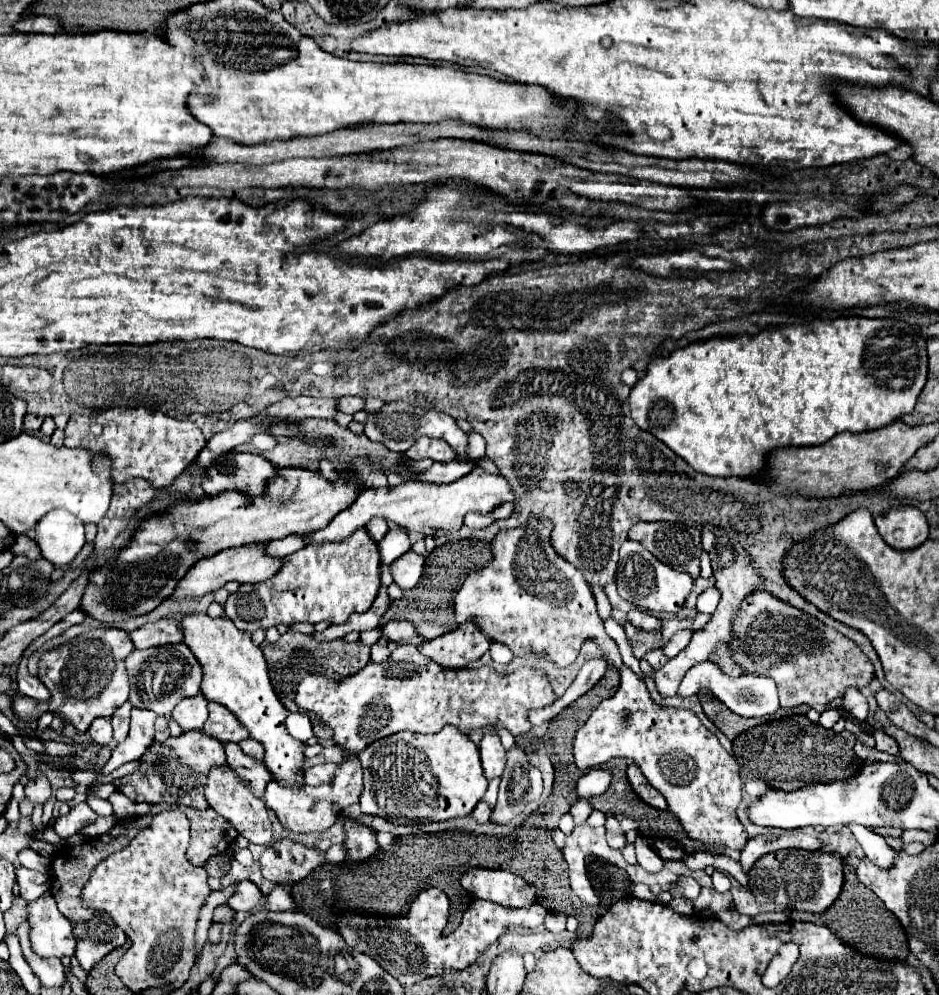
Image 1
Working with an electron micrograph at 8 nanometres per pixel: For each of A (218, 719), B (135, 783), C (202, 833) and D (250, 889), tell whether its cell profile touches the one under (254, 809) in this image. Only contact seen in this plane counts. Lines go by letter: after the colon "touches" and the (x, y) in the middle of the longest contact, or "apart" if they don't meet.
A: apart
B: touches (206, 781)
C: touches (224, 818)
D: apart

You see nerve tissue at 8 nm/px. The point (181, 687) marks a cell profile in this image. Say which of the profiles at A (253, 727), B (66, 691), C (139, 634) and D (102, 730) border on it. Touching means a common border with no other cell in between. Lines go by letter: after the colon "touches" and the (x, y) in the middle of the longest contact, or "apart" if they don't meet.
A: touches (199, 663)
B: touches (128, 673)
C: touches (158, 646)
D: apart

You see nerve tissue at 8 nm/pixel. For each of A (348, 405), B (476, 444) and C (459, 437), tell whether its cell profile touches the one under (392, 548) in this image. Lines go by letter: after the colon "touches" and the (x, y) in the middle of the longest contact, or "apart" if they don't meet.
A: apart
B: apart
C: apart

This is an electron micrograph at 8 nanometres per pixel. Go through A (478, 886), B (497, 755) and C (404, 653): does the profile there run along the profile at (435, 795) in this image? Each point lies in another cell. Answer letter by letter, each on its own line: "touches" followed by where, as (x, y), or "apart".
A: apart
B: touches (481, 765)
C: touches (415, 732)

